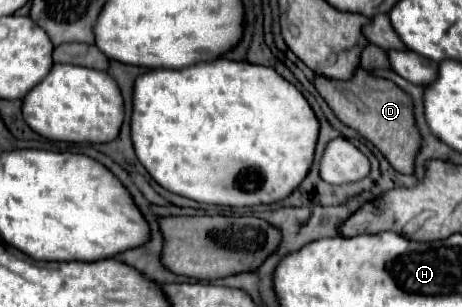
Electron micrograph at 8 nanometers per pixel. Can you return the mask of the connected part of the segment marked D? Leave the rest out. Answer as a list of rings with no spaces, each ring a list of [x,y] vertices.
[[[357,67],[353,77],[347,81],[329,79],[325,75],[317,75],[313,81],[319,95],[327,101],[331,111],[343,121],[347,127],[361,133],[367,141],[371,141],[391,163],[391,167],[399,173],[413,171],[413,159],[419,151],[419,131],[415,129],[413,119],[413,103],[405,91],[401,91],[393,81],[373,77],[363,67]]]

